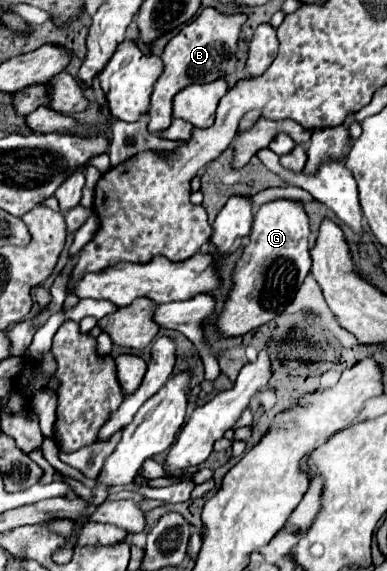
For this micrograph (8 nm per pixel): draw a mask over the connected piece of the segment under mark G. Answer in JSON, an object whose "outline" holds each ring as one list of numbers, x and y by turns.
{"outline":[[279,198,265,202,259,208,249,234,249,244,233,270,235,286,217,320,217,326,225,336,243,336,273,320,291,304,303,278,311,270,309,234,309,216,301,202]]}

